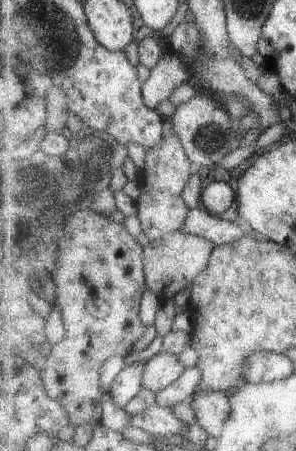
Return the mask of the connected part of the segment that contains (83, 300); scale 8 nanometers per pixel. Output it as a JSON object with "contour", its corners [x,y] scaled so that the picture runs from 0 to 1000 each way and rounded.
{"contour":[[[294,461],[233,481],[223,519],[196,541],[203,596],[186,612],[193,670],[220,701],[226,749],[172,769],[172,789],[162,789],[145,838],[166,878],[199,887],[233,914],[240,942],[264,949],[287,940],[321,940],[331,947],[348,940],[351,900],[368,880],[341,856],[348,807],[382,789],[429,792],[446,785],[463,758],[483,754],[503,732],[503,723],[476,705],[476,670],[503,630],[490,592],[490,554],[419,497],[385,492],[375,481],[361,483],[321,470],[314,461]]]}

